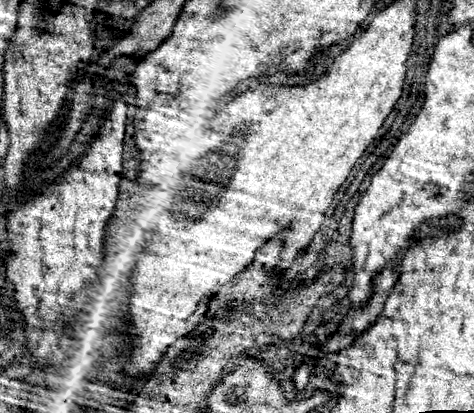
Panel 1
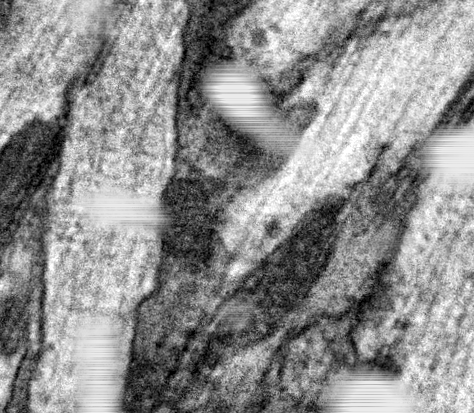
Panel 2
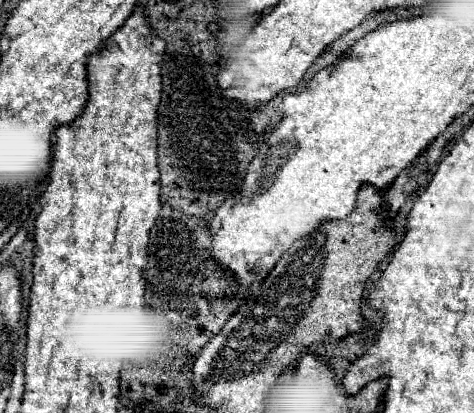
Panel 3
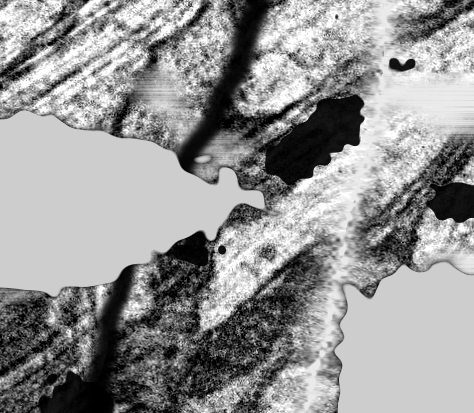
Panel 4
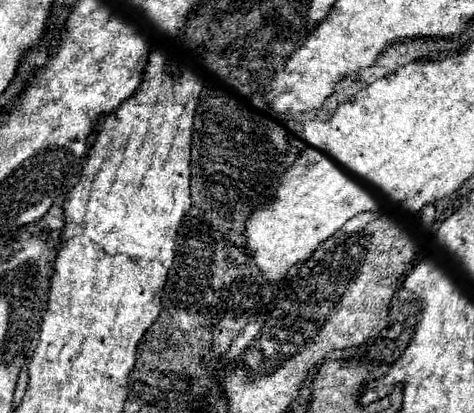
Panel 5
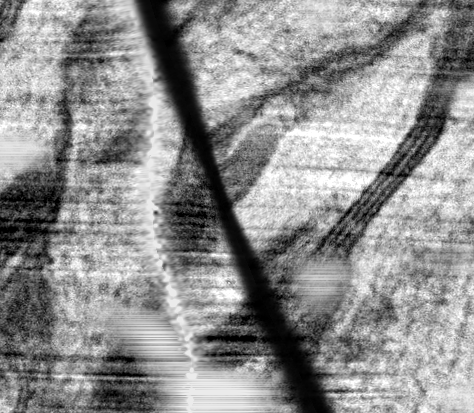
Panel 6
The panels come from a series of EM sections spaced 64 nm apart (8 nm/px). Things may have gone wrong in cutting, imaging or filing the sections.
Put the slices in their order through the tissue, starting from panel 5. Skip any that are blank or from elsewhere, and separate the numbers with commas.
5, 3, 2, 4, 6, 1

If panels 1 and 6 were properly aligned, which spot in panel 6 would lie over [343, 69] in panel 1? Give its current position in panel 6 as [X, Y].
[362, 92]

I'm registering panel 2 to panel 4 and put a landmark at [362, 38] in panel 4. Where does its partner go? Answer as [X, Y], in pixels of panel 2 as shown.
[354, 12]

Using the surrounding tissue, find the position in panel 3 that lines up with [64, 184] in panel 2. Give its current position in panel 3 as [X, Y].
[47, 225]

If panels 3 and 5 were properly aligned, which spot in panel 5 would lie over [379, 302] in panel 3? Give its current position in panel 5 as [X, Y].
[402, 313]

